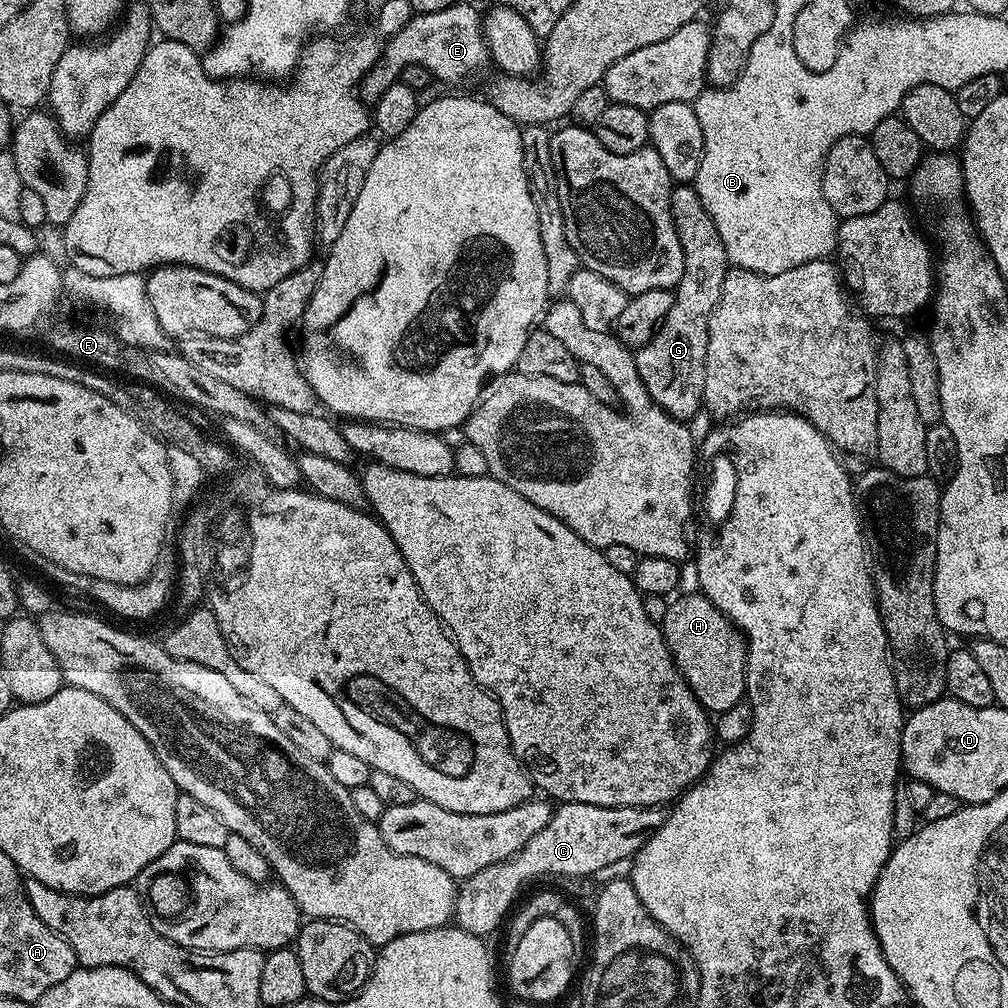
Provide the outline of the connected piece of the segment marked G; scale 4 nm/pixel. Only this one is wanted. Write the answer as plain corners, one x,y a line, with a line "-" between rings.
681,184
673,187
670,198
670,210
674,218
674,226
678,234
678,242
682,242
682,258
684,269
682,278
676,284
672,298
670,314
664,316
655,334
642,347
635,349
638,374
650,394
650,398
662,410
669,412
675,420
691,421
696,411
701,411
706,386
706,354
708,353
708,323
718,306
718,298
722,294
722,282
730,270
726,246
722,242
722,234
718,234
718,226
710,214
702,206
702,198
698,198
692,184

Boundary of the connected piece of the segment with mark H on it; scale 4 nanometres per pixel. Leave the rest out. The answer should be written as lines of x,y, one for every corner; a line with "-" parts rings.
695,595
673,599
669,603
662,631
676,667
691,686
700,705
709,714
719,714
745,699
748,645
745,633
733,624
725,612
718,610
718,606
714,606
714,602
704,595

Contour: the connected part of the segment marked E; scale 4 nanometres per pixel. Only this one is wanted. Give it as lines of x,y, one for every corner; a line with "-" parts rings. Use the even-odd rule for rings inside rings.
457,2
446,6
446,10
433,12
417,12
412,15
410,22
398,30
388,40
384,52
374,62
374,66
360,79
358,91
360,99
365,105
374,106
382,94
392,84
397,83
400,72
406,66
426,66
430,74
437,81
444,84
460,84
467,76
480,72
484,67
489,67
490,57
488,43
484,40
484,21
481,9
476,9
472,4

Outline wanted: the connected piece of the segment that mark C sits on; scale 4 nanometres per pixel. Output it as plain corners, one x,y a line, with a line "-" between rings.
582,802
561,803
553,811
550,822
546,822
546,826
542,830
538,830
538,834
534,834
534,838
530,838
530,842
526,842
526,846
522,846
522,850
518,850
518,854
514,854
508,860
498,862
494,866
488,866
486,870
480,870
478,874
474,874
457,887
455,927
466,930
475,936
488,938
488,935
500,923
500,927
505,923
506,917
513,911
514,905
517,903
516,895
523,890
527,880
536,880
539,876
592,878
595,871
601,869
602,866
619,865
619,860
631,861
640,851
640,847
662,827
665,815
663,807
607,808
606,806
590,806

